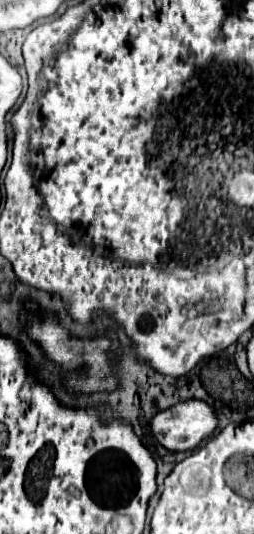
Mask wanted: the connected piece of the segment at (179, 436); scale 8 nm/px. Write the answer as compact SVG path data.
M201 399L181 401L151 421L155 437L171 451L195 449L203 439L213 435L217 425L219 417L215 407Z

